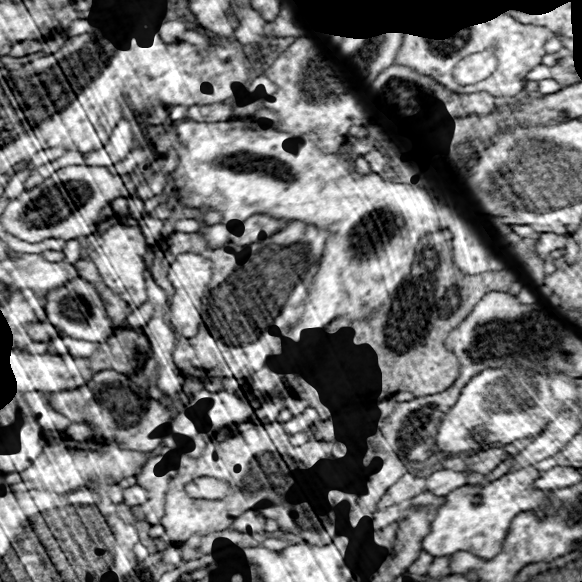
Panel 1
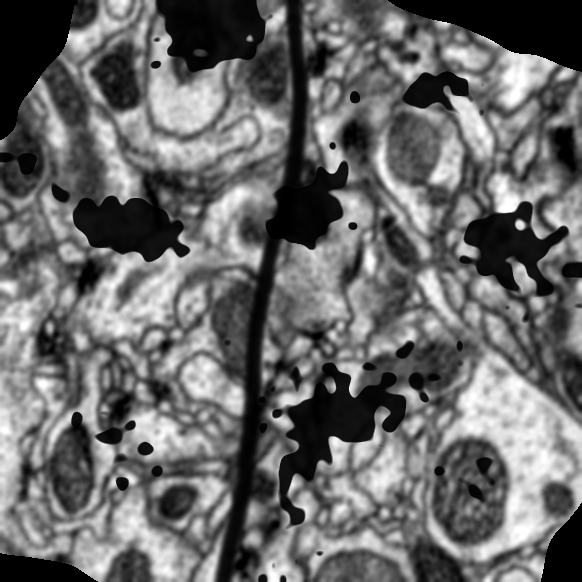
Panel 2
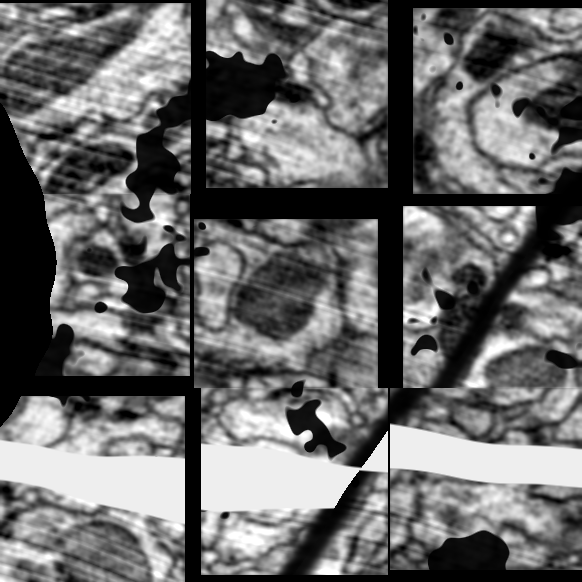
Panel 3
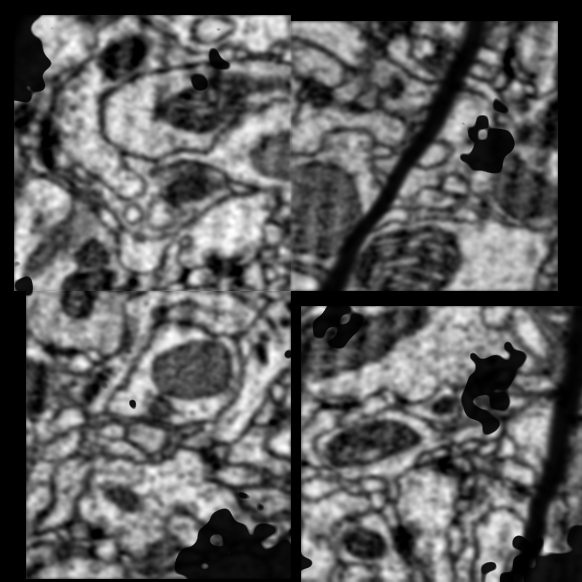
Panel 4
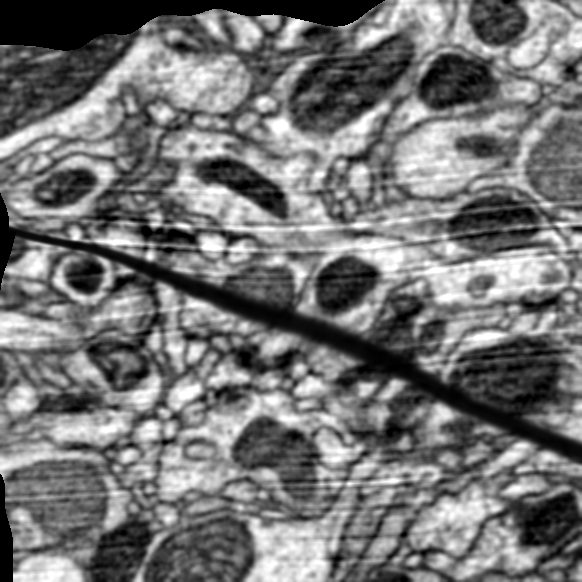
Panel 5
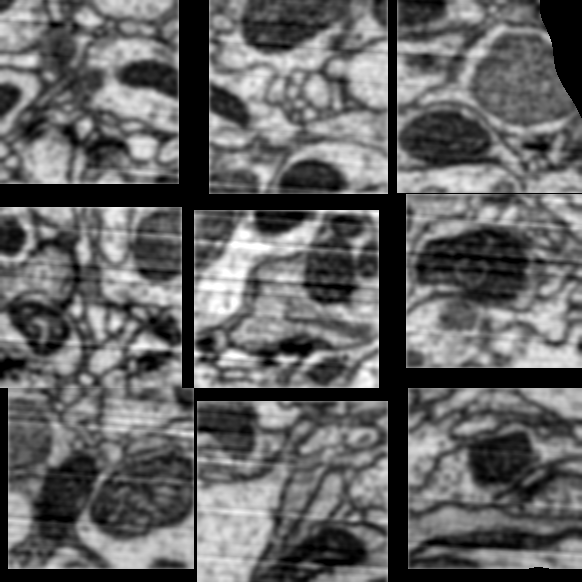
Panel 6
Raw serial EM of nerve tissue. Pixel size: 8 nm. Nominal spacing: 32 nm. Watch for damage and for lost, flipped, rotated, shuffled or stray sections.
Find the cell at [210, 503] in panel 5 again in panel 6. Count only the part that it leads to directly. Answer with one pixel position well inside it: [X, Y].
[147, 443]

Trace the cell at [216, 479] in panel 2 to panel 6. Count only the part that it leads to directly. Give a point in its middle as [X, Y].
[10, 239]

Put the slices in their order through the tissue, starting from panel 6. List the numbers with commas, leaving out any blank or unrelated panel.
6, 5, 1, 2, 3, 4

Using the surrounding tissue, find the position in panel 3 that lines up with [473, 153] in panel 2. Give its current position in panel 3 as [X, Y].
[536, 407]

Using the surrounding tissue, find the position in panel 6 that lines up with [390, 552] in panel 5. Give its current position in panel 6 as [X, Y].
[331, 509]

